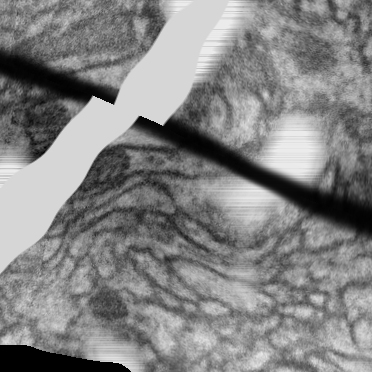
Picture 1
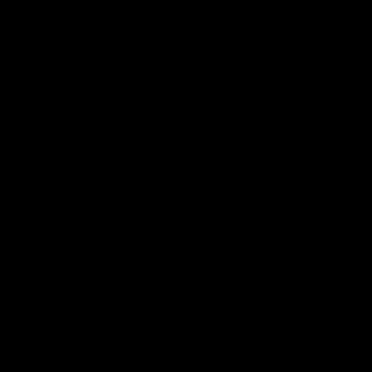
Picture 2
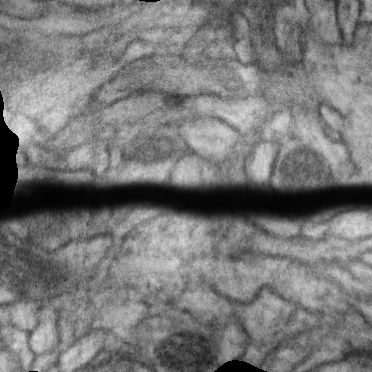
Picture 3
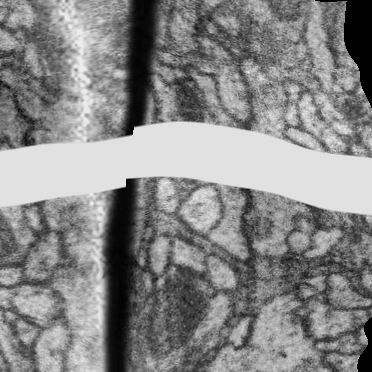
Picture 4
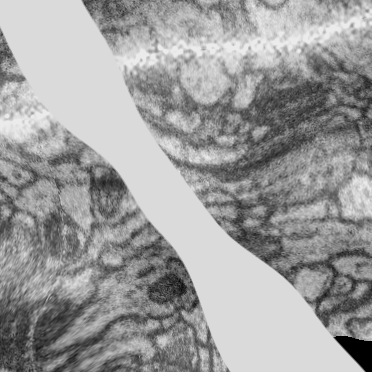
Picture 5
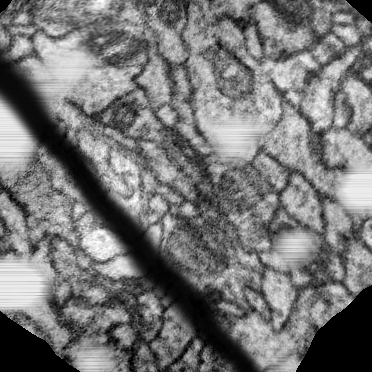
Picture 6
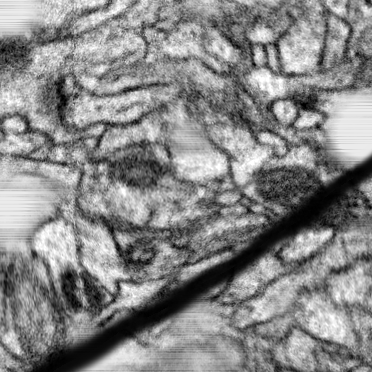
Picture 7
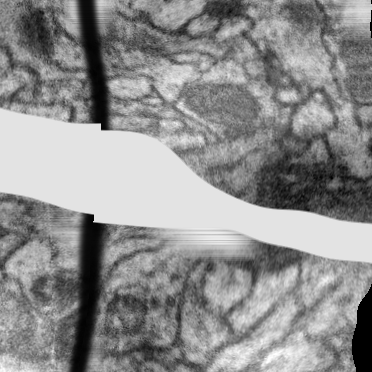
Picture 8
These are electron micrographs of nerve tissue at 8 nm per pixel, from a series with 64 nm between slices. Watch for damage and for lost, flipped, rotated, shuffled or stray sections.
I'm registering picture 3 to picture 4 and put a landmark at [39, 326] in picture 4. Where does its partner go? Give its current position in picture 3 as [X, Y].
[298, 307]

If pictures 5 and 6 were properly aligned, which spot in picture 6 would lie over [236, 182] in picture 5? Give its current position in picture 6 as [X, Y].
[202, 165]

